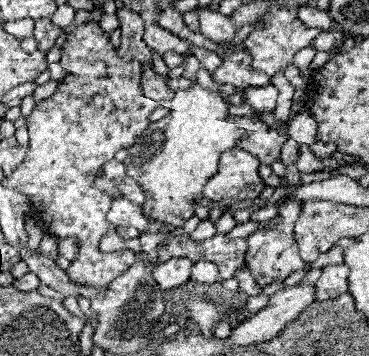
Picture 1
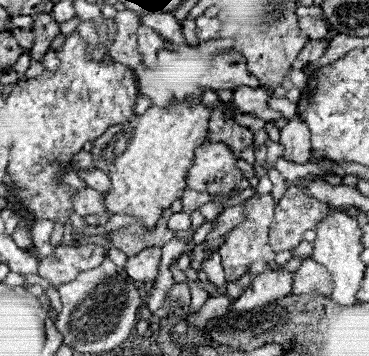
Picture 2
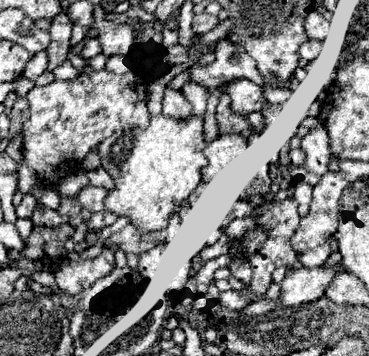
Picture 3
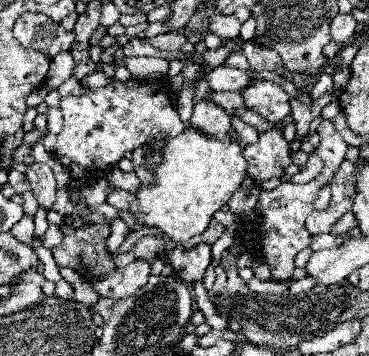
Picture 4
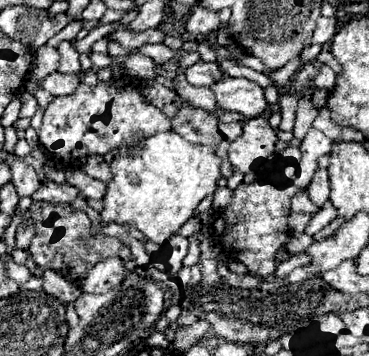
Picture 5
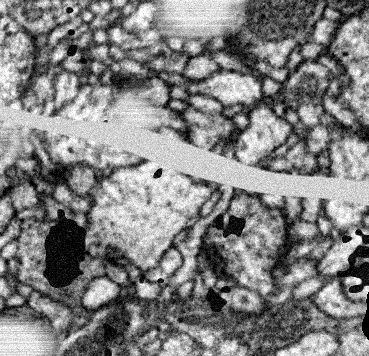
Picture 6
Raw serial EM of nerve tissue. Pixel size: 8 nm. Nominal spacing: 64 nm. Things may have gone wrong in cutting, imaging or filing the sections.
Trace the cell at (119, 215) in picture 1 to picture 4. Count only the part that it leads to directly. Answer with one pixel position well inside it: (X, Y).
(121, 199)

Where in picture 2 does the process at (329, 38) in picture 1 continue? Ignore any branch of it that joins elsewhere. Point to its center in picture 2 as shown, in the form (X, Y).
(316, 48)

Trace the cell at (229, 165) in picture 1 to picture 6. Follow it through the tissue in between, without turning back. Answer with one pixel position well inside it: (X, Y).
(266, 132)

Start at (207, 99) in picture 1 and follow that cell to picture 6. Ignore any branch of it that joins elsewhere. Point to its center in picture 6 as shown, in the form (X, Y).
(139, 209)

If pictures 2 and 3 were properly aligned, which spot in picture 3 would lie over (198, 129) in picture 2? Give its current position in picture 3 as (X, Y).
(205, 125)

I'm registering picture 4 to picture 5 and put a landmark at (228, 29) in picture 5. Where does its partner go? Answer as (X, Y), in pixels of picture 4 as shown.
(245, 33)

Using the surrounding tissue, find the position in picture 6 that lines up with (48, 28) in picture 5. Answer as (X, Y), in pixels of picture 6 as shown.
(51, 19)

